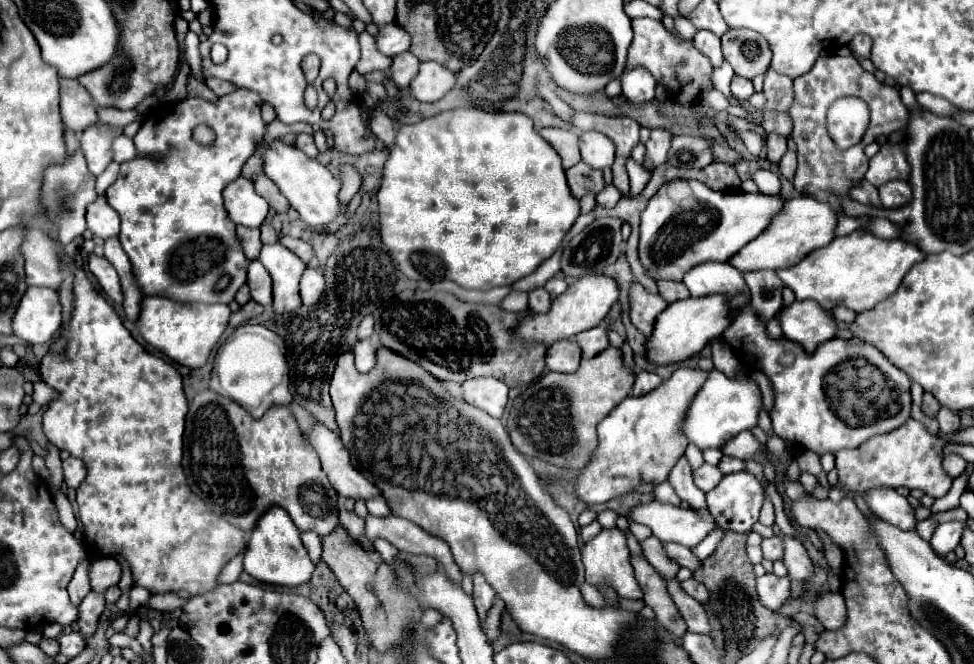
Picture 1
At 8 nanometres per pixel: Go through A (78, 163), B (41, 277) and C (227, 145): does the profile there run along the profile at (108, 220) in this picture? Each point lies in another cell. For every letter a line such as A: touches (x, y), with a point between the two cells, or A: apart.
A: touches (86, 211)
B: apart
C: touches (115, 211)

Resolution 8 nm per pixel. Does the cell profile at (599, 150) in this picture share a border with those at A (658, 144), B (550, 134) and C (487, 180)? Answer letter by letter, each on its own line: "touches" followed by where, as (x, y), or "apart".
A: apart
B: touches (579, 148)
C: apart

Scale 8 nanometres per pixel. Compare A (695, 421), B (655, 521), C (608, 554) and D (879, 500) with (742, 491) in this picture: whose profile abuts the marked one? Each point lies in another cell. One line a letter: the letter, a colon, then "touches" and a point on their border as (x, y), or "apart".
A: apart
B: touches (712, 516)
C: apart
D: apart

